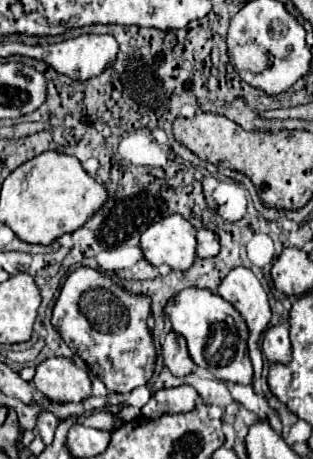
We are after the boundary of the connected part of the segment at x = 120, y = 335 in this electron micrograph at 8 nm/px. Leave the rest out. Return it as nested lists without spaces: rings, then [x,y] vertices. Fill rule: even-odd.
[[[78,268],[62,284],[52,310],[52,326],[72,352],[90,368],[98,368],[98,378],[110,392],[128,394],[144,386],[154,374],[156,350],[146,326],[148,316],[150,300],[146,300],[146,296],[130,296],[130,292],[114,284],[110,276],[100,270]]]

